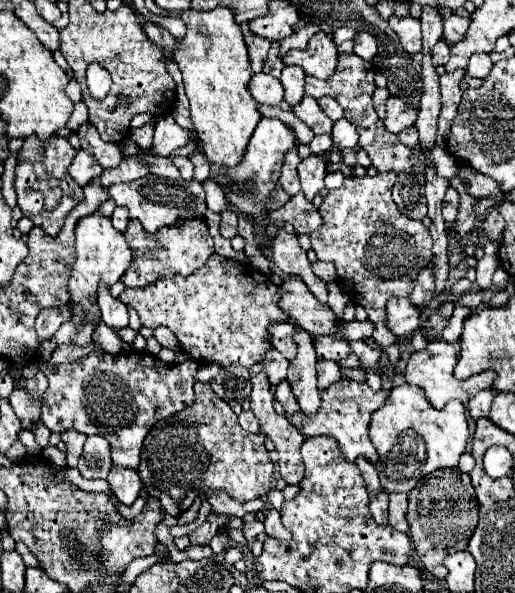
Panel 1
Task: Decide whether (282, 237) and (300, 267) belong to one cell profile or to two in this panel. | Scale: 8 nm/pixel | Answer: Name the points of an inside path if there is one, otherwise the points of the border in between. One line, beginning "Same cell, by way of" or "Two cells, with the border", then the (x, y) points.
Same cell, by way of (291, 252)

